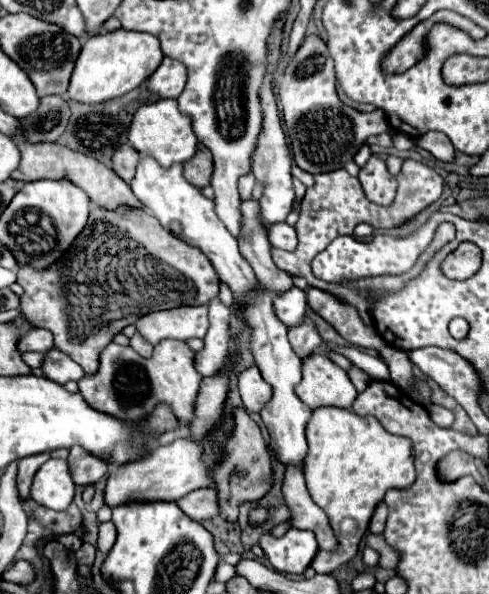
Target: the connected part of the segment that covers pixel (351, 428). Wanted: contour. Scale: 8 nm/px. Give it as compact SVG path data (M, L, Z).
M317 408L307 424L309 450L303 474L313 502L323 508L337 538L337 550L319 550L311 562L315 572L329 574L347 564L359 550L369 520L391 488L409 488L415 482L413 446L409 438L389 434L373 416L357 416L345 408Z

